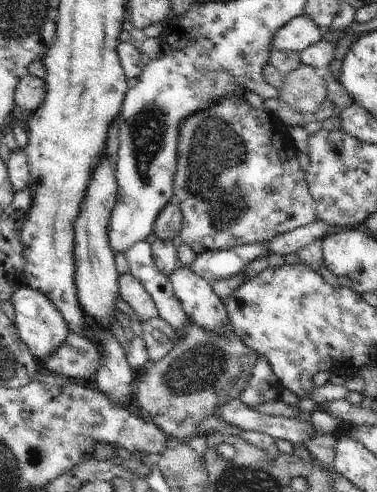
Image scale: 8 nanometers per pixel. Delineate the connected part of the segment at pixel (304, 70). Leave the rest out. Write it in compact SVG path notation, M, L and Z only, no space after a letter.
M302 63L298 70L285 75L279 88L279 100L298 114L316 114L326 100L327 86L322 72Z

